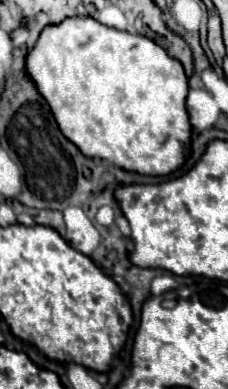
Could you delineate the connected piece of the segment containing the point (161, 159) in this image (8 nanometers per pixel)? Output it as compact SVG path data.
M90 16L64 18L58 24L48 24L40 32L38 42L26 54L26 72L36 88L40 88L40 96L48 100L60 132L64 132L84 156L102 158L124 170L150 176L164 176L182 166L192 130L184 108L188 78L182 64L170 58L166 50L150 38L108 28Z

